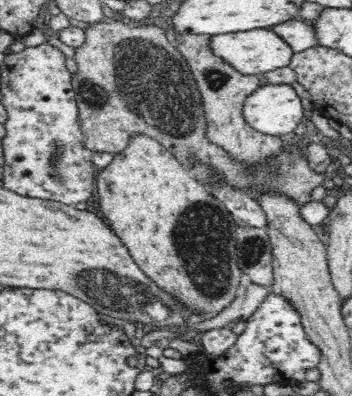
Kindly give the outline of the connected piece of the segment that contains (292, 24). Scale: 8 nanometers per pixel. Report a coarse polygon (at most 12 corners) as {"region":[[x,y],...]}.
{"region":[[289,20],[272,31],[294,53],[318,46],[311,22]]}

